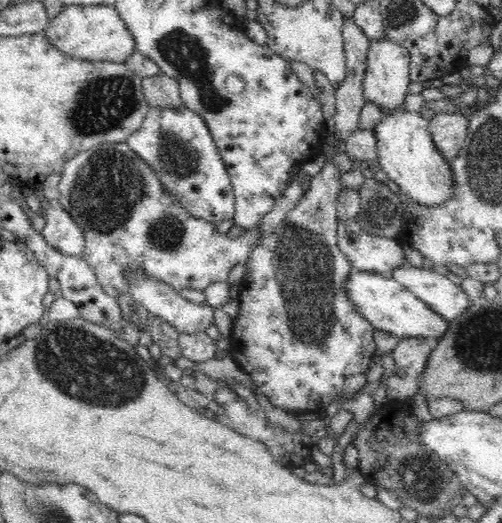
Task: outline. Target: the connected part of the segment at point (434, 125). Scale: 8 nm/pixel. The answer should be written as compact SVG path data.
M436 114L430 120L428 129L437 150L445 156L445 159L451 161L459 151L462 151L465 143L468 133L468 115Z

